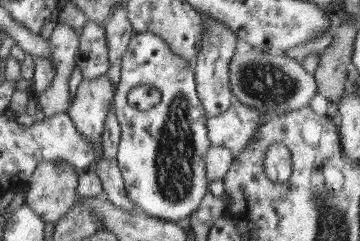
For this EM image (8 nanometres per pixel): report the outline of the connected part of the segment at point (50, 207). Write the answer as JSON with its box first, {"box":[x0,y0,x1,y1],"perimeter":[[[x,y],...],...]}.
{"box":[26,160,82,222],"perimeter":[[[64,160],[41,162],[29,180],[26,204],[43,222],[57,222],[74,205],[82,172]]]}

